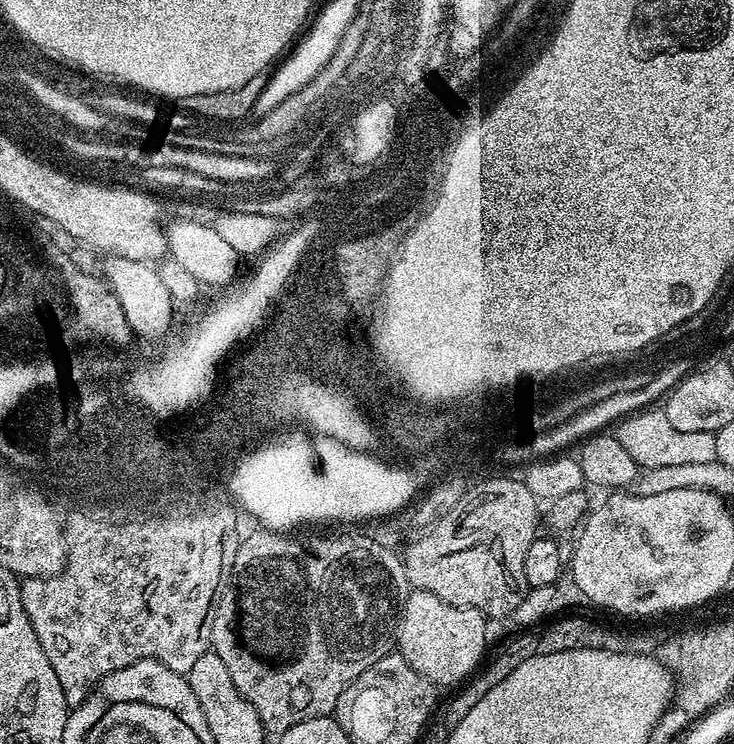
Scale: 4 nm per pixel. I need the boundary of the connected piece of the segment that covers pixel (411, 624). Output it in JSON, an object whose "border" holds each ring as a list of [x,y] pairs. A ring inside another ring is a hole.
{"border":[[[409,591],[398,621],[399,655],[433,686],[443,689],[460,684],[485,659],[488,628],[484,624],[487,624],[486,617],[476,608],[459,608],[429,592]]]}

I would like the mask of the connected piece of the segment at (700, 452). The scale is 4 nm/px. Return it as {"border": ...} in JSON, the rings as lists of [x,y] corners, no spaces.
{"border":[[[662,410],[634,412],[632,415],[624,417],[619,421],[614,435],[622,442],[622,446],[626,446],[630,458],[634,458],[634,462],[641,469],[683,466],[684,464],[717,460],[716,433],[674,430],[674,426],[670,426],[670,418],[666,418],[666,414]]]}

